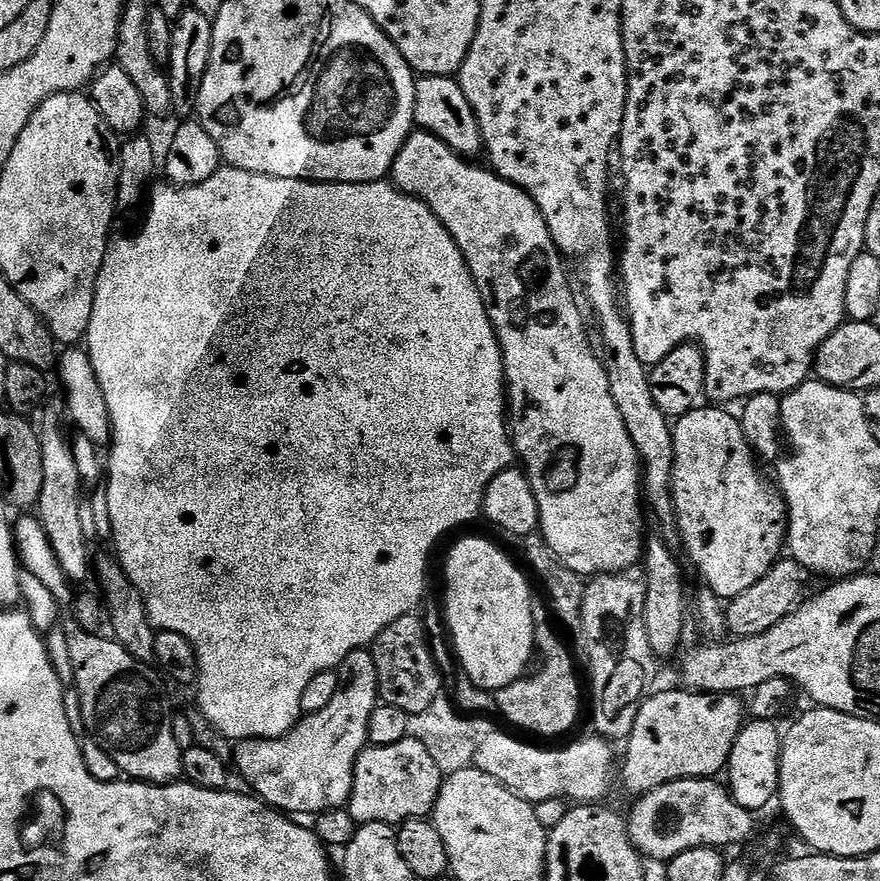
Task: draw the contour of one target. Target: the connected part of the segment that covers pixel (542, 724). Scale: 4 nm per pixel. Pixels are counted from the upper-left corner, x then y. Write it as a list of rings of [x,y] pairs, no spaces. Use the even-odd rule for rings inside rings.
[[[536,598],[532,602],[532,617],[536,623],[536,647],[535,651],[544,659],[544,665],[536,673],[525,675],[523,678],[515,680],[510,686],[498,688],[494,693],[496,704],[500,707],[500,712],[516,728],[521,728],[524,732],[533,732],[536,736],[564,736],[576,724],[576,719],[580,716],[580,680],[576,677],[576,664],[572,661],[572,656],[568,653],[566,645],[560,641],[560,636],[551,628],[554,624],[550,615],[550,608],[543,599]]]

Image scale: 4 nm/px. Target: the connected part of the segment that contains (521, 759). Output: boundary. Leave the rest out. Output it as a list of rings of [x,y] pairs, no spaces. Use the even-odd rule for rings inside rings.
[[[492,730],[482,746],[478,746],[475,767],[490,774],[490,778],[498,778],[502,786],[533,806],[548,799],[595,804],[603,801],[612,788],[612,771],[617,771],[618,756],[612,753],[613,745],[609,741],[595,734],[589,736],[589,740],[576,740],[565,748],[548,749],[523,744],[504,732]]]

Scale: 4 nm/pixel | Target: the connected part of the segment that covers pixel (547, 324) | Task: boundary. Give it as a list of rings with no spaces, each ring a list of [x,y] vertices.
[[[416,130],[416,131],[413,131],[413,133],[412,133],[412,135],[411,135],[411,136],[409,136],[409,138],[408,138],[408,140],[407,140],[407,141],[406,141],[406,143],[404,143],[404,145],[403,145],[403,146],[402,146],[402,150],[401,150],[401,151],[400,151],[400,153],[399,153],[399,154],[398,154],[398,155],[397,155],[397,156],[396,156],[396,161],[394,161],[394,163],[393,163],[393,164],[392,164],[392,171],[391,171],[391,173],[390,173],[390,176],[391,176],[391,179],[392,179],[392,180],[393,180],[393,181],[394,181],[394,184],[395,184],[395,187],[397,187],[397,188],[399,188],[399,189],[400,189],[400,191],[402,191],[402,192],[404,192],[404,193],[405,193],[405,194],[406,194],[406,195],[407,195],[407,196],[415,196],[415,197],[416,197],[416,199],[418,199],[418,200],[420,200],[420,201],[422,201],[422,203],[423,203],[423,204],[426,204],[426,205],[427,205],[427,206],[428,206],[428,209],[430,209],[430,210],[431,210],[431,211],[432,211],[432,213],[434,213],[434,214],[435,214],[435,215],[436,215],[436,217],[438,217],[438,219],[439,219],[439,220],[440,220],[440,221],[441,221],[441,222],[442,222],[442,226],[446,226],[446,230],[447,230],[447,231],[448,231],[448,233],[450,233],[450,234],[451,234],[451,236],[452,236],[452,237],[453,237],[453,238],[454,238],[454,242],[455,242],[455,243],[456,243],[456,245],[457,245],[457,246],[458,246],[458,250],[462,250],[462,254],[463,254],[463,255],[464,255],[464,257],[465,257],[465,258],[466,258],[466,266],[467,266],[467,267],[468,267],[468,269],[469,269],[469,270],[470,270],[470,274],[471,274],[471,275],[472,275],[472,277],[473,277],[473,278],[474,278],[474,282],[475,282],[475,283],[476,283],[476,285],[477,285],[477,286],[478,286],[478,290],[479,290],[479,291],[480,291],[480,293],[481,293],[481,294],[482,294],[482,302],[483,302],[483,303],[484,303],[484,305],[485,305],[485,306],[486,306],[486,314],[490,314],[490,322],[491,322],[491,323],[492,323],[492,325],[493,325],[493,326],[494,326],[494,330],[495,330],[495,331],[496,331],[496,337],[497,337],[497,338],[498,338],[498,342],[499,342],[499,343],[500,343],[500,349],[501,349],[501,350],[502,350],[502,354],[503,354],[503,355],[504,355],[504,383],[505,383],[505,385],[506,385],[506,415],[507,415],[507,417],[508,417],[508,422],[509,422],[509,425],[510,425],[510,435],[511,435],[511,437],[512,437],[512,447],[513,447],[513,449],[514,449],[514,452],[515,452],[515,455],[516,455],[516,456],[517,456],[517,457],[518,457],[518,460],[519,460],[519,463],[520,463],[520,464],[521,464],[521,465],[522,465],[522,467],[523,467],[523,469],[524,469],[524,471],[525,471],[525,472],[527,472],[527,474],[528,474],[528,481],[529,481],[529,482],[530,482],[530,486],[531,486],[531,487],[532,487],[532,489],[533,489],[533,490],[534,490],[534,498],[535,498],[535,499],[536,499],[536,501],[537,501],[537,502],[538,502],[538,510],[539,510],[539,511],[540,511],[540,527],[539,527],[539,529],[538,529],[538,532],[539,532],[539,535],[541,535],[541,536],[543,536],[543,537],[544,537],[544,540],[545,540],[545,541],[546,541],[546,542],[547,542],[547,544],[548,544],[548,545],[549,545],[549,546],[550,546],[550,550],[551,550],[551,551],[552,551],[552,553],[554,553],[554,555],[555,555],[555,556],[556,556],[556,557],[557,557],[557,558],[558,558],[558,559],[560,559],[560,560],[561,560],[561,562],[563,562],[563,564],[564,564],[564,565],[565,565],[565,566],[566,566],[566,567],[567,567],[567,568],[568,568],[568,569],[569,569],[569,570],[570,570],[570,571],[571,571],[571,572],[576,572],[576,573],[578,573],[578,574],[579,574],[579,575],[580,575],[580,577],[582,577],[582,578],[591,578],[591,577],[593,577],[593,576],[599,576],[599,575],[601,575],[601,574],[620,574],[620,573],[623,573],[623,572],[624,572],[624,571],[625,571],[625,570],[632,570],[632,567],[634,567],[634,566],[635,566],[635,564],[636,564],[636,567],[637,567],[637,565],[639,565],[639,564],[640,564],[640,563],[641,563],[641,560],[642,560],[642,557],[643,557],[643,554],[644,554],[644,545],[645,545],[645,543],[646,543],[646,535],[645,535],[645,536],[644,536],[644,512],[645,512],[645,516],[646,516],[646,508],[645,508],[645,505],[644,505],[644,504],[643,504],[643,503],[642,503],[642,465],[641,465],[641,462],[640,462],[640,455],[638,455],[638,453],[637,453],[637,452],[636,452],[636,451],[635,451],[635,450],[634,450],[634,442],[630,442],[630,434],[629,434],[629,433],[628,433],[628,431],[627,431],[627,430],[626,430],[626,422],[622,422],[622,414],[618,414],[618,406],[614,406],[614,394],[610,394],[610,382],[609,382],[609,381],[608,381],[608,379],[607,379],[607,378],[606,378],[606,370],[605,370],[605,369],[604,369],[604,362],[603,362],[603,359],[601,359],[601,357],[600,357],[600,356],[599,356],[599,355],[597,355],[597,353],[596,353],[596,356],[595,356],[595,354],[594,354],[594,353],[592,353],[592,344],[591,344],[591,342],[590,342],[590,341],[588,341],[588,332],[587,332],[587,330],[586,330],[586,329],[584,329],[584,316],[583,316],[583,314],[582,314],[582,313],[580,313],[580,304],[581,304],[581,301],[580,301],[580,300],[579,300],[579,299],[578,299],[578,296],[577,296],[577,300],[578,300],[578,301],[576,301],[576,296],[575,296],[575,294],[574,294],[574,293],[572,293],[572,288],[571,288],[571,286],[570,286],[570,285],[568,285],[568,272],[567,272],[567,270],[566,270],[566,269],[564,269],[564,263],[566,263],[566,260],[565,260],[565,257],[564,257],[564,256],[563,256],[563,255],[562,255],[562,253],[561,253],[561,251],[560,251],[560,249],[559,249],[559,248],[557,248],[557,246],[556,246],[556,243],[555,243],[555,242],[554,242],[554,238],[553,238],[553,237],[552,237],[552,235],[551,235],[551,234],[550,234],[550,230],[549,230],[549,229],[548,229],[548,227],[547,227],[547,226],[546,226],[546,222],[545,222],[545,221],[544,221],[544,219],[543,219],[543,218],[542,218],[542,214],[541,214],[541,213],[540,213],[540,211],[539,211],[539,210],[538,210],[538,206],[537,206],[537,205],[536,205],[536,203],[534,203],[534,201],[533,201],[533,200],[532,200],[532,199],[531,199],[531,198],[530,198],[530,197],[529,197],[529,196],[528,196],[528,195],[526,195],[526,194],[525,194],[525,192],[524,192],[524,191],[523,191],[523,190],[521,190],[521,188],[519,188],[519,187],[518,187],[518,186],[514,186],[514,185],[513,185],[513,184],[512,184],[512,183],[511,183],[511,182],[510,182],[510,181],[508,181],[508,180],[503,180],[503,178],[502,178],[502,177],[501,177],[501,176],[497,176],[497,175],[496,175],[496,173],[495,173],[495,172],[493,172],[493,171],[492,171],[492,169],[491,169],[491,167],[488,167],[488,166],[483,166],[483,167],[484,167],[484,168],[479,168],[479,166],[478,166],[478,165],[476,165],[476,162],[473,162],[473,161],[472,161],[472,160],[471,160],[471,159],[468,159],[468,158],[465,158],[465,157],[462,157],[462,156],[459,156],[459,154],[458,154],[458,153],[457,153],[457,152],[452,152],[452,151],[451,151],[451,150],[450,150],[450,146],[446,146],[446,142],[442,142],[442,141],[441,141],[441,140],[439,140],[439,139],[438,139],[438,138],[434,138],[434,134],[430,134],[430,133],[429,133],[429,132],[422,132],[422,131],[419,131],[419,130]]]

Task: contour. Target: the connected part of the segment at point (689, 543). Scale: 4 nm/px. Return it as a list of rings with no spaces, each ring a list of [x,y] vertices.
[[[698,406],[679,417],[672,430],[674,466],[672,467],[672,497],[676,521],[680,527],[683,551],[688,551],[694,567],[700,571],[706,588],[727,602],[742,590],[750,590],[781,559],[786,544],[788,522],[784,497],[768,485],[760,473],[758,457],[748,444],[739,419],[720,406]]]

